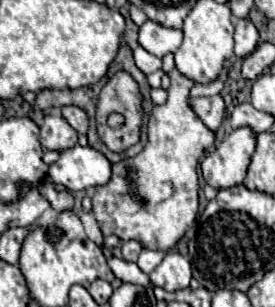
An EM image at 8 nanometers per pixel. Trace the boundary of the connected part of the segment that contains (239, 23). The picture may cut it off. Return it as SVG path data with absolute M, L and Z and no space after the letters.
M244 18L244 20L236 20L236 34L234 34L234 40L236 40L236 48L234 48L234 56L236 58L244 58L248 56L256 46L258 46L258 30L256 26Z

